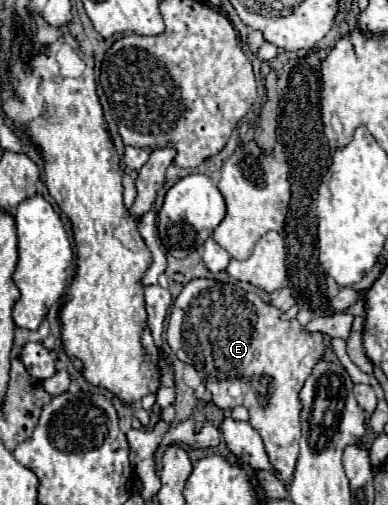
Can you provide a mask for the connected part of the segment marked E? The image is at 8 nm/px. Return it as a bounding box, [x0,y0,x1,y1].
[167,279,327,483]

